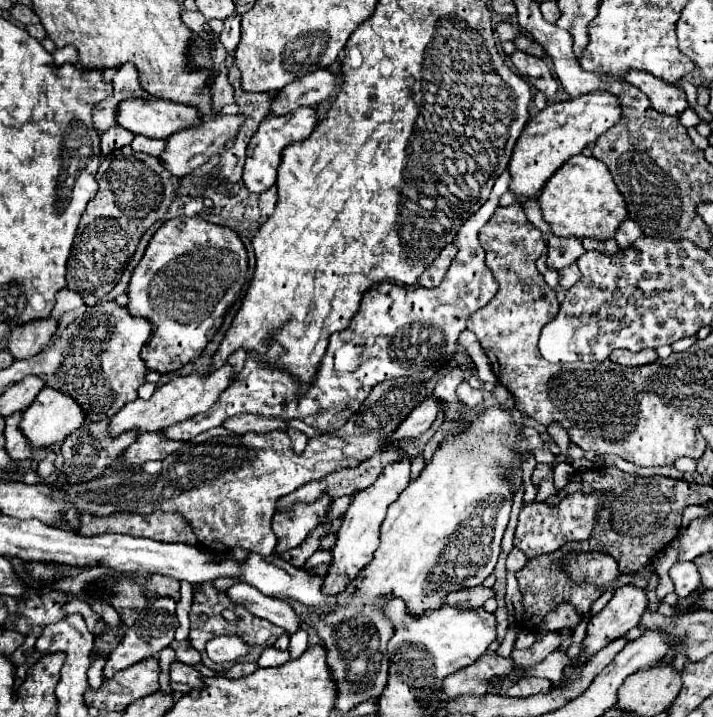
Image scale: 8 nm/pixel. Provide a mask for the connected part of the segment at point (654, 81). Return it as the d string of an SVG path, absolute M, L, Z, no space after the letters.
M633 69L633 73L627 73L623 79L627 83L635 85L637 89L641 89L651 99L653 109L657 109L661 113L679 117L687 109L687 99L685 99L683 89L665 83L659 77L653 77L651 73L641 73L641 71Z

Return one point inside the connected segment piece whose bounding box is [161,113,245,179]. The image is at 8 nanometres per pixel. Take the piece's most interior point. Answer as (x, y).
(188, 149)

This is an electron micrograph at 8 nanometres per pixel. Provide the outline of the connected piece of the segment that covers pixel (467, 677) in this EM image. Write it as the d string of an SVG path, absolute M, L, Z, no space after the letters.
M487 649L473 665L445 677L441 693L447 697L483 695L489 691L489 681L499 675L513 675L513 661Z

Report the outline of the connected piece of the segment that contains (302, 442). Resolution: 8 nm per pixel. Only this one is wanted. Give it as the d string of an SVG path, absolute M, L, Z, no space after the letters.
M287 429L287 435L291 437L293 451L297 454L301 454L307 445L308 437L305 433L301 433L299 429Z

